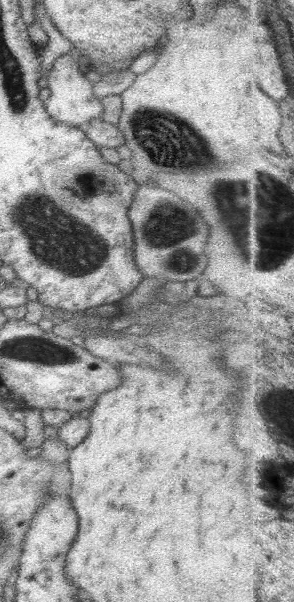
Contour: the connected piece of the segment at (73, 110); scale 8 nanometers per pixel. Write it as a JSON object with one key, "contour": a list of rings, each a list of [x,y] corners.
{"contour":[[[68,52],[59,56],[45,79],[48,82],[49,90],[51,90],[51,97],[44,102],[44,106],[55,121],[69,123],[69,125],[79,128],[79,125],[89,123],[102,115],[103,104],[93,93],[94,85],[86,79],[85,71],[79,68],[77,53]]]}

